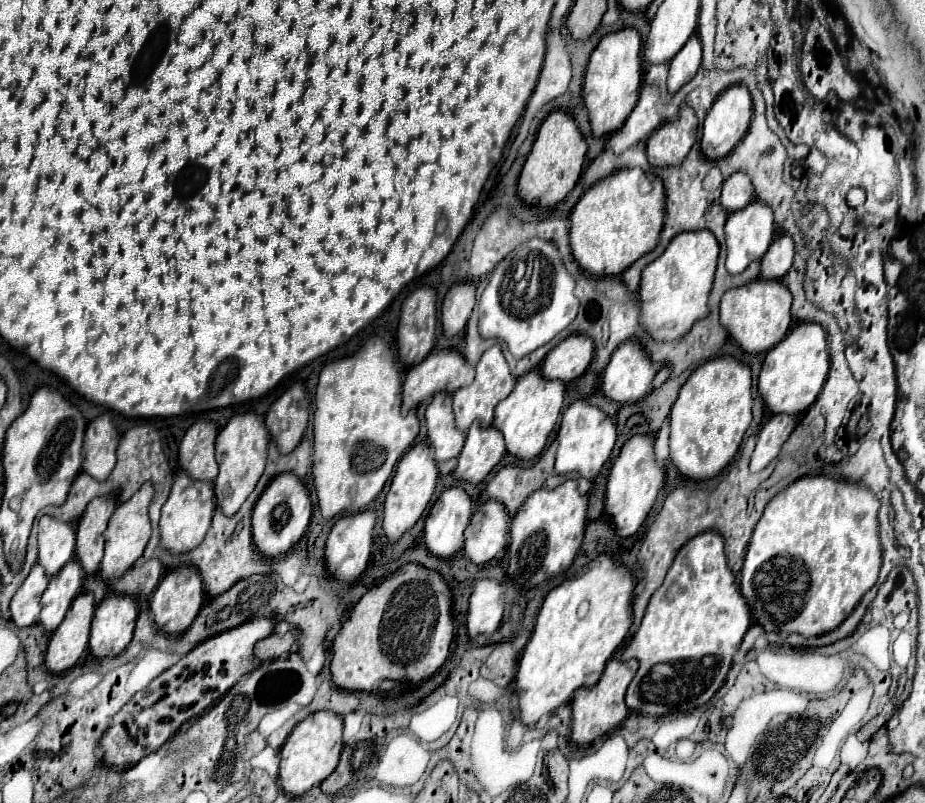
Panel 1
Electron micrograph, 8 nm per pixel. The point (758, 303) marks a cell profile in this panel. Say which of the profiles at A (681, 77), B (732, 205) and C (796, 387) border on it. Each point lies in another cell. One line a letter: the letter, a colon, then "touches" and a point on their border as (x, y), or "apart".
A: apart
B: apart
C: touches (781, 339)

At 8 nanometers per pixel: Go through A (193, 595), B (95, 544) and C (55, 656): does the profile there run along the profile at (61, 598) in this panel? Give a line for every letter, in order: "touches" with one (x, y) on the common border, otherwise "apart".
A: apart
B: touches (81, 566)
C: touches (66, 612)

